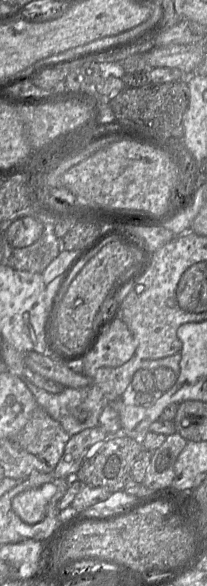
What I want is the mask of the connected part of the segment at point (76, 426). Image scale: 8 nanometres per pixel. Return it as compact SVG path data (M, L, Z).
M181 354L159 358L159 359L141 359L134 355L130 360L118 367L102 367L95 371L92 376L91 385L84 388L65 387L59 394L53 394L35 386L23 374L19 377L31 391L38 405L46 411L54 420L58 421L63 429L73 436L85 429L94 428L99 425L98 419L103 409L114 399L121 397L130 386L133 374L139 369L154 371L158 367L167 367L174 371L178 376L180 374Z

